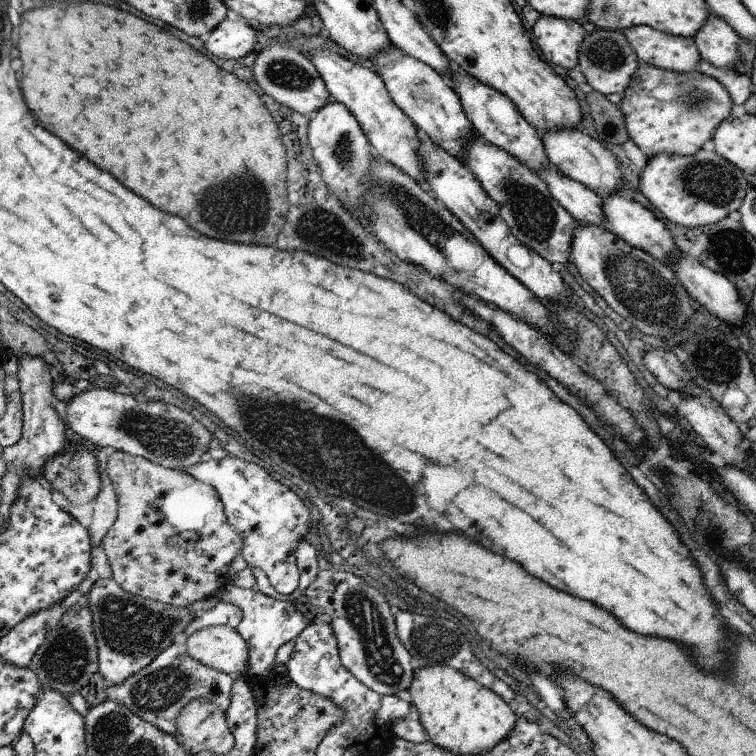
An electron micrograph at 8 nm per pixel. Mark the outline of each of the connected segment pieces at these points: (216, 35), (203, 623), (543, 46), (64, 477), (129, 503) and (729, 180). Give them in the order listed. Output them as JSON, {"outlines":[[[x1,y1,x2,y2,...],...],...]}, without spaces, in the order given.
{"outlines":[[[226,19,214,28,204,48,208,50,210,56,238,60,248,56,248,52,254,48,254,42,256,42,256,32,252,30,252,26,244,22,244,19,236,22]],[[220,602,211,610,198,614,189,628,178,638,182,637,184,640,188,640,192,633,215,625,230,625,238,628,242,618,242,612,236,606]],[[542,15,530,31,533,42,547,63,566,70,578,66,578,50,586,32,575,20]],[[71,443,63,454,56,456,45,466,42,481,51,490,62,492,72,505,84,504,99,494,101,481,99,478,99,464,97,458,92,455,93,446,84,446]],[[123,451,110,454,106,466,117,497,118,511,117,520,104,536,101,547,110,561,113,580,125,592,180,609,212,597,232,580,230,568,243,550,243,538,229,524,224,502,212,485,195,480,184,470,168,469]],[[703,149,694,155,664,152,648,157,646,168,635,175,638,189,662,217,688,228,710,225,736,212,750,186,737,167,716,152]]]}

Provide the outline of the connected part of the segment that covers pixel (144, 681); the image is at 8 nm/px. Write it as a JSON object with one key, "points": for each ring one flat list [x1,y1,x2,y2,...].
{"points":[[177,639,149,667,130,676,122,685,110,685,106,690,108,699,124,704,138,717,174,738,177,738,177,719,182,708,194,700,205,699,226,712,232,706,233,688,236,683,235,677,228,673,212,669,190,657,186,651,186,642]]}

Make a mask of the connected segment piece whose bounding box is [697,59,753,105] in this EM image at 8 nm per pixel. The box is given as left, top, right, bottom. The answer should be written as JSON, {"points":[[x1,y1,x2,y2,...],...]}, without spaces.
{"points":[[703,59,698,64,697,72,718,80,718,83,728,92,735,105,744,105,753,91,751,78,743,75,740,69,721,70,712,67]]}

